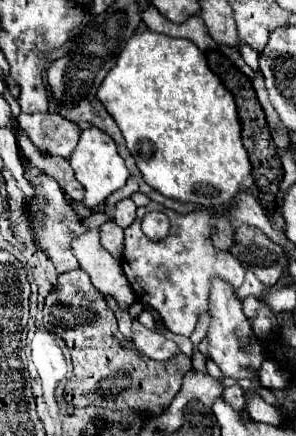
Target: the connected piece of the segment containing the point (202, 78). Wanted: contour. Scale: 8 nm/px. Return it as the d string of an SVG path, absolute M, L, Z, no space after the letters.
M145 30L141 34L131 36L131 40L125 44L123 52L119 54L119 60L115 62L115 68L111 68L111 72L105 76L103 84L99 86L97 92L101 104L107 108L107 112L115 118L117 126L121 128L121 134L127 142L127 148L131 152L131 156L137 162L137 168L141 170L143 180L153 186L155 190L159 190L163 196L167 198L175 198L181 202L195 202L195 204L203 204L203 206L213 206L213 208L221 208L223 204L227 204L229 200L233 200L237 196L237 192L241 190L241 184L251 176L251 162L247 156L247 150L243 148L241 142L241 124L239 124L239 116L237 116L237 106L233 100L233 94L225 88L225 84L221 82L221 78L209 68L205 54L191 42L185 38L171 38L165 34L157 34L151 30Z

